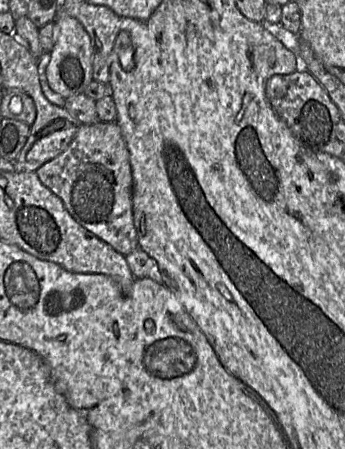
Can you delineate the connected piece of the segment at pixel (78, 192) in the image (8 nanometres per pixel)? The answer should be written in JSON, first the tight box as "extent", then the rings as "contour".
{"extent":[35,122,138,256],"contour":[[[116,122],[81,124],[66,150],[35,173],[86,230],[124,256],[138,248],[133,221],[133,178],[129,151]]]}

